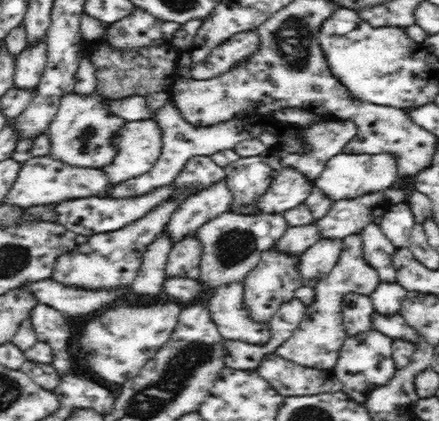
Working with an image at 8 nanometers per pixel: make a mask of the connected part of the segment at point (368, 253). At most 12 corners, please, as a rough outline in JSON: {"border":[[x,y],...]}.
{"border":[[378,223],[360,233],[364,260],[382,282],[396,282],[397,247]]}

